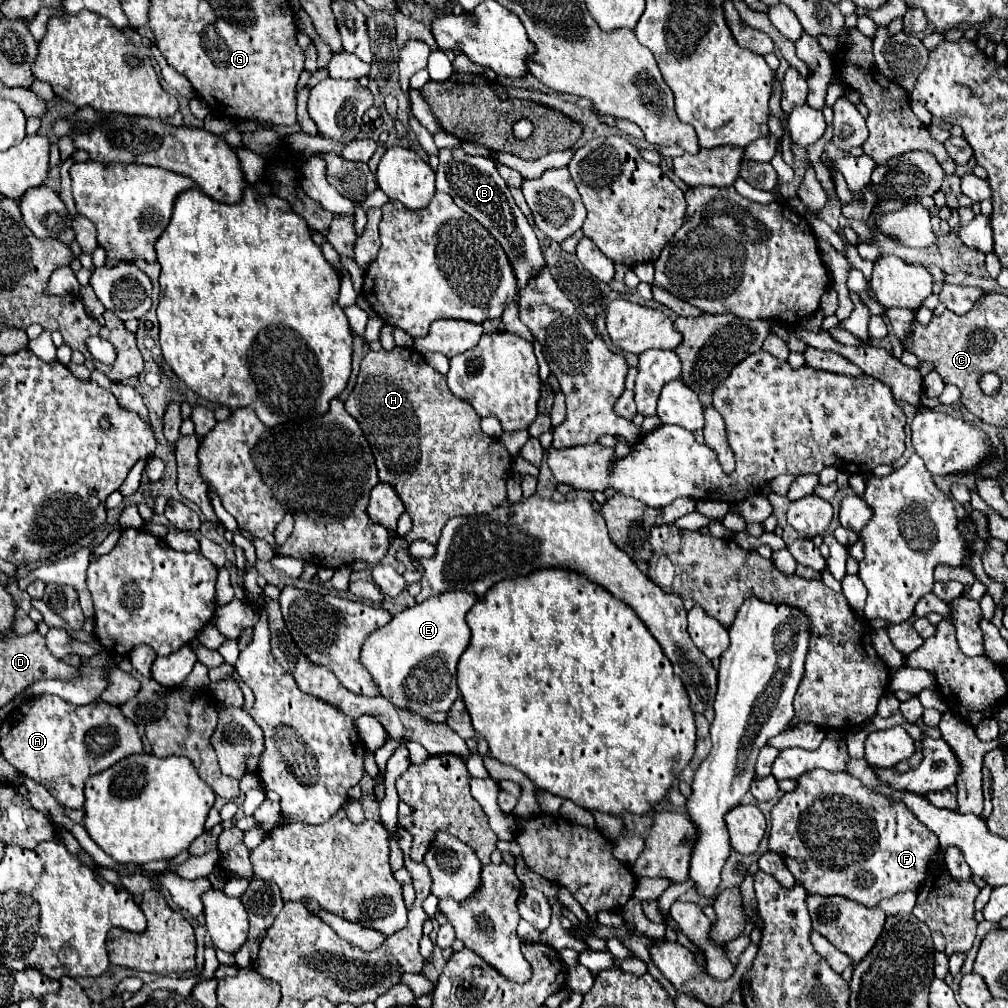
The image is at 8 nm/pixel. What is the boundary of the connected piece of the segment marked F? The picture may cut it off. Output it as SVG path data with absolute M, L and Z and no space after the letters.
M813 770L797 778L797 788L785 794L771 810L769 852L775 852L785 862L787 870L807 890L819 896L845 896L865 906L877 906L883 898L897 892L917 892L927 876L927 864L939 850L937 836L913 816L913 812L875 788L865 786L851 774Z

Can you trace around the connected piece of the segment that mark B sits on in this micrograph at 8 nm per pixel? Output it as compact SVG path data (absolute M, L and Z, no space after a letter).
M461 146L439 150L437 190L449 194L461 210L473 216L479 224L483 224L491 232L491 236L501 244L515 272L517 290L523 290L529 280L541 272L541 268L545 266L545 258L539 248L539 240L525 214L515 204L505 180L499 176L495 164L489 158L469 156L463 152Z

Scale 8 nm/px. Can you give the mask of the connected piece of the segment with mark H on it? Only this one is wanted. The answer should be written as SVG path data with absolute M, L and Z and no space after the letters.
M395 346L389 352L369 352L361 362L357 384L349 394L345 408L363 428L375 456L379 480L387 480L397 496L409 496L405 508L409 508L409 516L413 518L413 530L405 536L407 542L425 540L435 544L447 520L455 516L489 514L507 500L505 482L511 474L511 454L505 446L495 446L495 440L483 434L479 426L481 418L473 412L473 406L453 396L445 376L435 372L417 350Z

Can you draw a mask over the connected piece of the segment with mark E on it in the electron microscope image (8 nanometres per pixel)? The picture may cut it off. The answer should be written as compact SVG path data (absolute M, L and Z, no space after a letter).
M443 592L405 608L389 624L373 632L361 650L361 662L377 680L381 696L425 718L439 710L447 712L459 696L457 662L471 638L465 614L477 600L473 592Z

